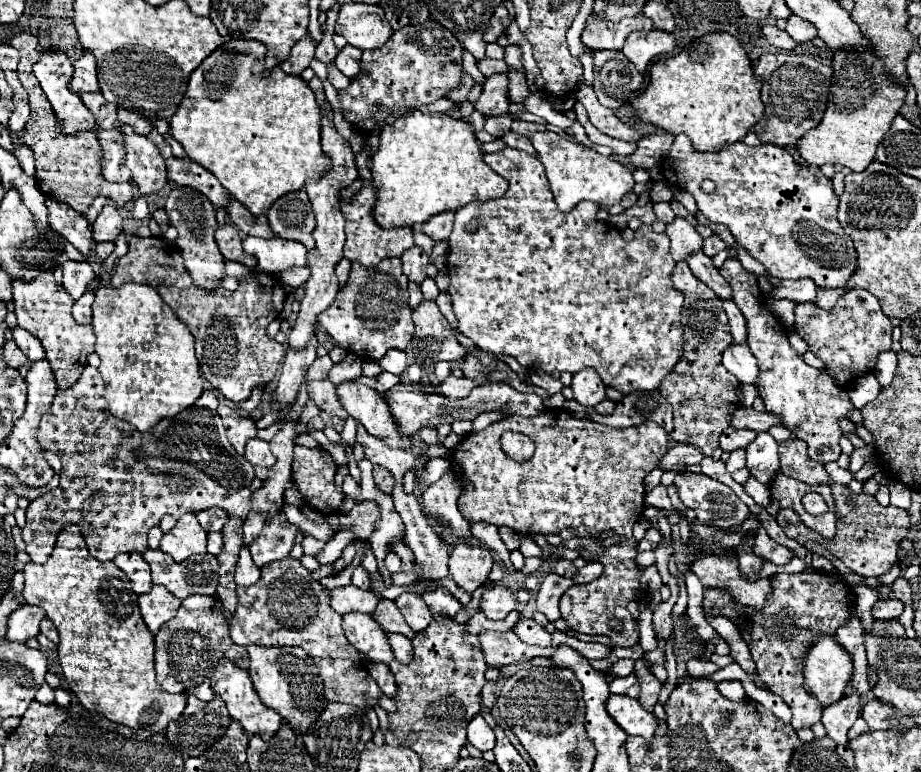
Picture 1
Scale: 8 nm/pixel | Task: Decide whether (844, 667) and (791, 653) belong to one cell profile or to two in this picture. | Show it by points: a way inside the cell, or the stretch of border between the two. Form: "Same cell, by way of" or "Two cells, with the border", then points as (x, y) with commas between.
Two cells, with the border (823, 708), (820, 702), (814, 699), (804, 687), (802, 659), (806, 649), (813, 645), (817, 638), (820, 638), (823, 634), (834, 636)

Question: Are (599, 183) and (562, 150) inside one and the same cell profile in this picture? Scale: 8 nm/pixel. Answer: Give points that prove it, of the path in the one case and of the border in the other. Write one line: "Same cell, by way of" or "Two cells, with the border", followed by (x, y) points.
Same cell, by way of (596, 180), (566, 167)

